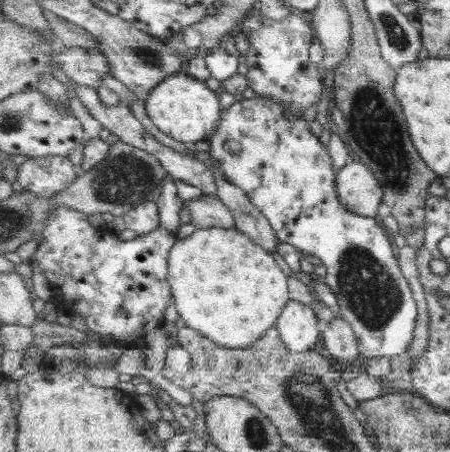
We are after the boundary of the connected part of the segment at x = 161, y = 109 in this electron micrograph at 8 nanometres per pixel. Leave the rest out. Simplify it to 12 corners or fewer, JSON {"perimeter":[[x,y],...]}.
{"perimeter":[[185,72],[144,99],[153,124],[188,146],[222,120],[216,91]]}

